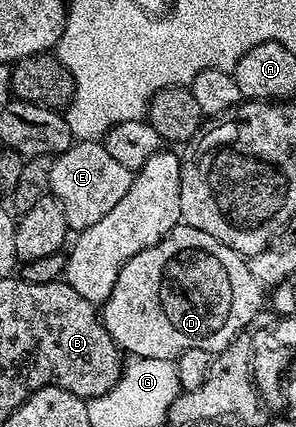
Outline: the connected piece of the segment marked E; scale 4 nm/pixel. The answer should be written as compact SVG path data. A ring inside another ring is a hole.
M76 141L53 160L48 188L64 212L69 230L79 231L94 227L118 204L118 199L130 191L133 176L133 170L122 167L100 141Z

